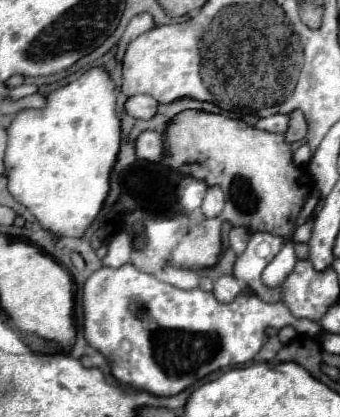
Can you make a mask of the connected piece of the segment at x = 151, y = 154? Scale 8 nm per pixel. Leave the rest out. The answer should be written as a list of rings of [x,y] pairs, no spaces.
[[[145,131],[137,139],[137,157],[153,163],[161,163],[165,159],[165,135],[155,131]]]

